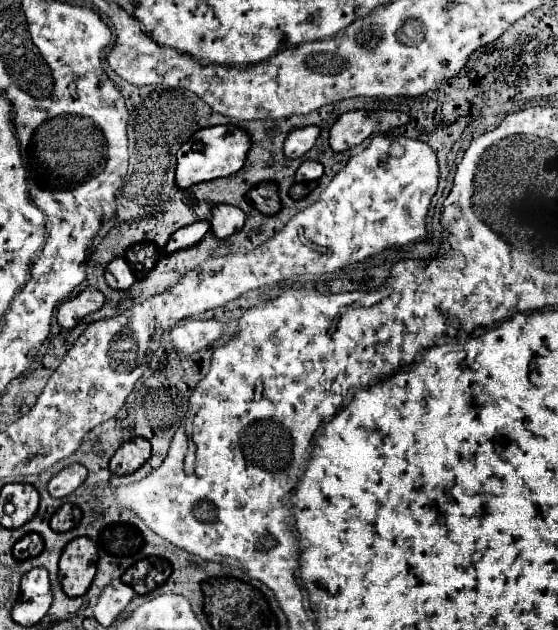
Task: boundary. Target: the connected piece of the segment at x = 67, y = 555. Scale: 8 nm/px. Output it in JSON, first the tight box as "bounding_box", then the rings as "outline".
{"bounding_box":[60,537,98,597],"outline":[[[78,537],[66,545],[60,557],[60,583],[66,595],[80,597],[90,589],[98,567],[98,545],[94,539]]]}

